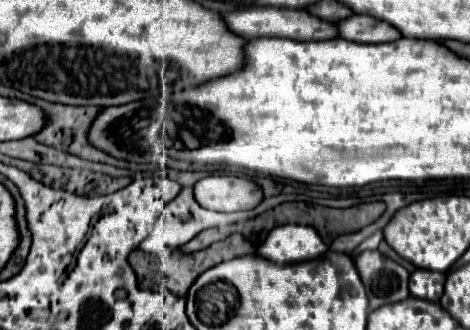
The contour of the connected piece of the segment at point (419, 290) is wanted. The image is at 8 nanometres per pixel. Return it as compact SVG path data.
M416 270L410 276L410 294L416 298L424 298L430 302L438 302L444 292L444 274L430 270Z

